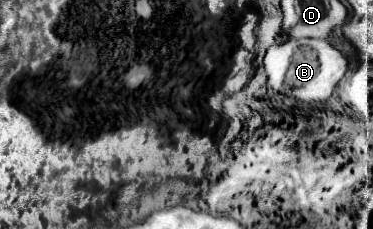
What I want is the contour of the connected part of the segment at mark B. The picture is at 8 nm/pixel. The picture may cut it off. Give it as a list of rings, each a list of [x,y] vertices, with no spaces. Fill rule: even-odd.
[[[289,39],[273,45],[265,55],[269,87],[299,101],[325,101],[347,71],[347,59],[325,39]]]

